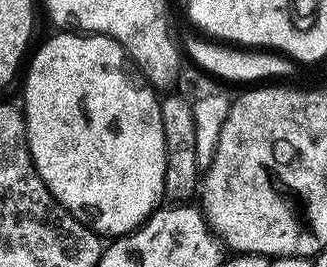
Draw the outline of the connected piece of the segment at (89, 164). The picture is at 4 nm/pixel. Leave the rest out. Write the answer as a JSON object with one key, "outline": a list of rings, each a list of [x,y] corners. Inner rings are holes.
{"outline":[[[57,32],[35,50],[24,71],[23,113],[31,160],[43,184],[60,206],[94,234],[130,234],[165,198],[165,141],[158,91],[133,65],[124,48],[106,34]]]}

